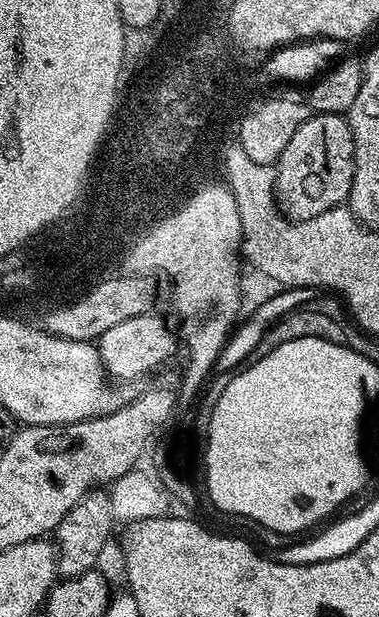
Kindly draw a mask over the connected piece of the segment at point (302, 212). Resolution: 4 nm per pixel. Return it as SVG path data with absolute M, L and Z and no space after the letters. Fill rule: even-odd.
M312 113L306 123L302 123L302 127L294 131L286 151L282 151L274 166L274 201L279 212L289 222L294 222L314 219L314 215L322 215L322 211L341 208L350 195L355 162L354 139L347 116L338 113Z

